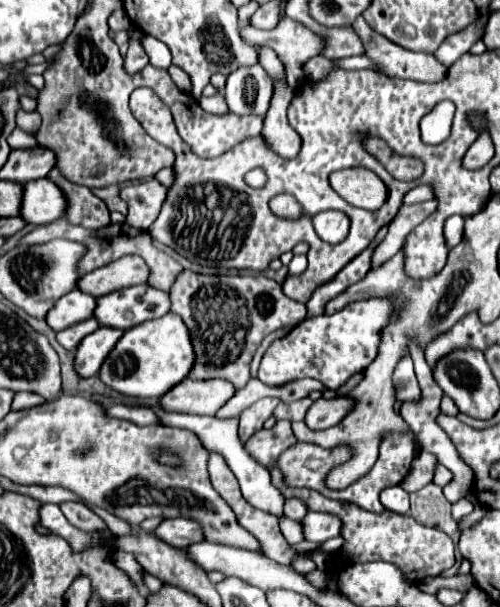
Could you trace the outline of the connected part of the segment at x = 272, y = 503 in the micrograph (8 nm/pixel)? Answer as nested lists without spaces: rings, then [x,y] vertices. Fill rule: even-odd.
[[[91,395],[91,399],[93,399],[95,403],[99,403],[99,405],[121,403],[121,405],[131,405],[131,407],[147,407],[147,409],[151,409],[151,411],[159,417],[161,423],[171,425],[171,427],[191,429],[193,433],[199,435],[199,439],[201,439],[203,443],[209,445],[209,451],[215,451],[215,453],[219,453],[219,455],[225,457],[227,465],[229,465],[231,471],[237,475],[239,485],[241,485],[243,495],[247,497],[247,501],[249,501],[253,507],[263,509],[263,511],[267,511],[267,513],[279,517],[281,533],[290,545],[297,545],[297,543],[301,543],[301,541],[305,539],[305,537],[303,537],[303,527],[301,527],[301,523],[285,517],[285,513],[283,513],[285,495],[283,495],[279,489],[275,489],[275,485],[271,483],[271,473],[269,473],[269,469],[267,469],[265,465],[259,465],[259,461],[257,461],[255,457],[253,457],[253,459],[249,457],[249,453],[247,453],[243,441],[241,441],[239,435],[237,435],[237,427],[239,427],[239,421],[237,421],[237,419],[217,419],[217,417],[197,417],[197,415],[169,413],[169,411],[163,411],[161,405],[159,405],[159,401],[155,401],[155,399],[129,399],[129,397],[113,399],[113,397],[103,397],[103,395]]]

